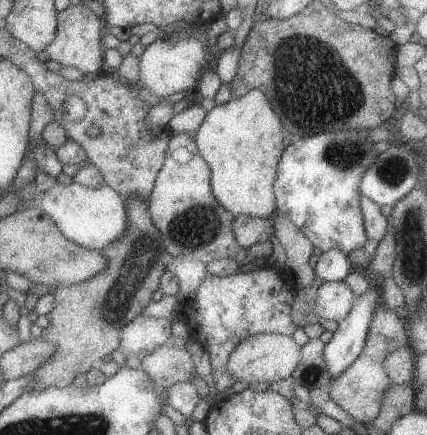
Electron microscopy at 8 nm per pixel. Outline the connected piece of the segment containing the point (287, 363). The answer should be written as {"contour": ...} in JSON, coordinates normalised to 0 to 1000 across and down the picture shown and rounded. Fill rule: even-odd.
{"contour":[[[646,766],[597,768],[562,786],[553,805],[543,805],[543,814],[534,818],[527,848],[546,878],[576,878],[576,883],[590,883],[590,878],[632,880],[672,871],[684,851],[693,846],[700,823],[703,795],[689,786],[684,775]]]}

